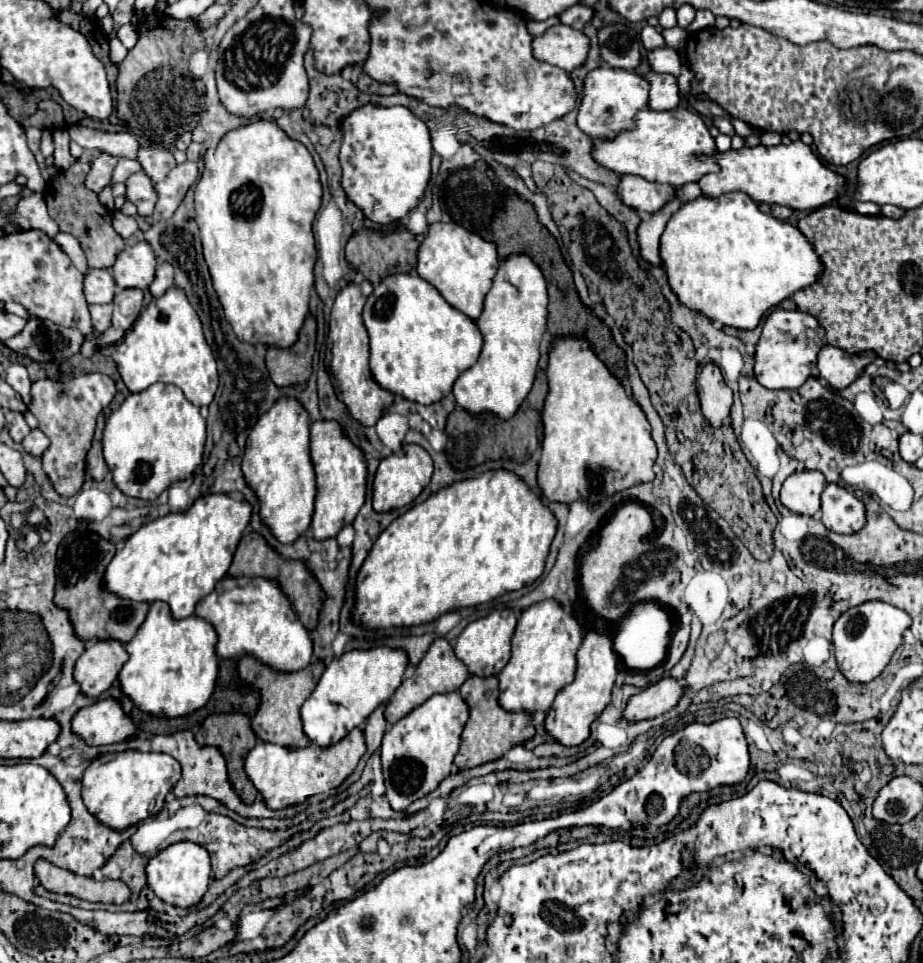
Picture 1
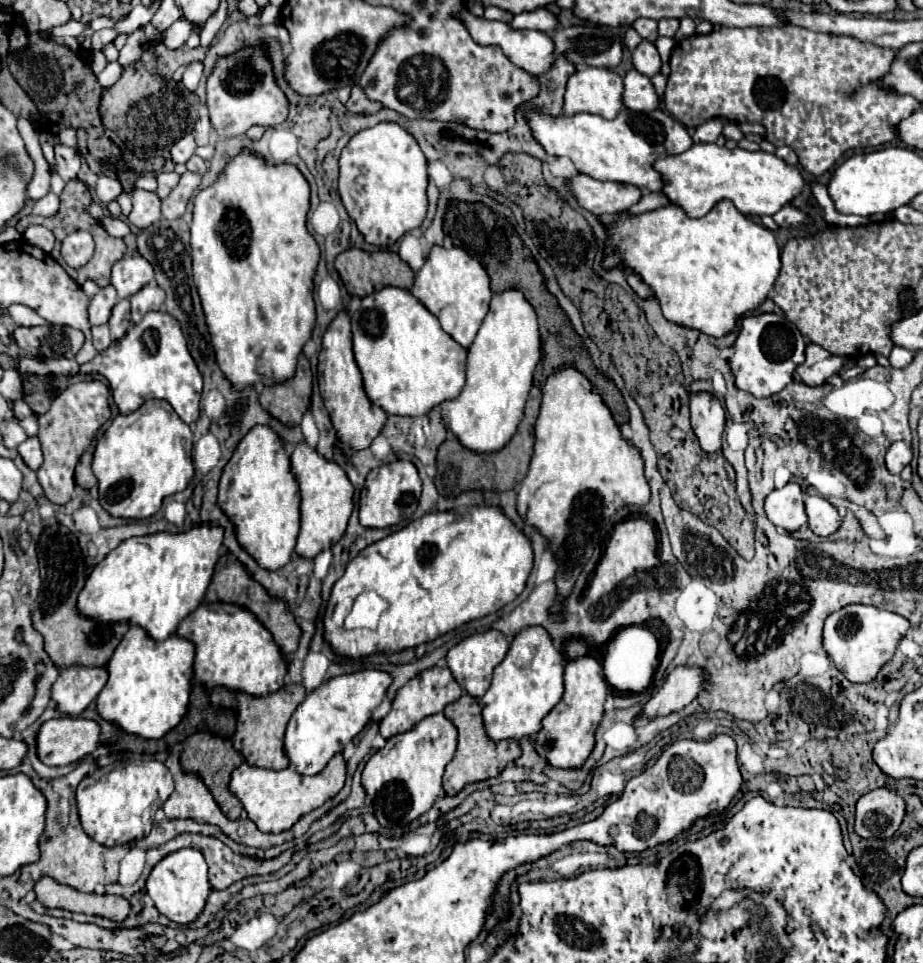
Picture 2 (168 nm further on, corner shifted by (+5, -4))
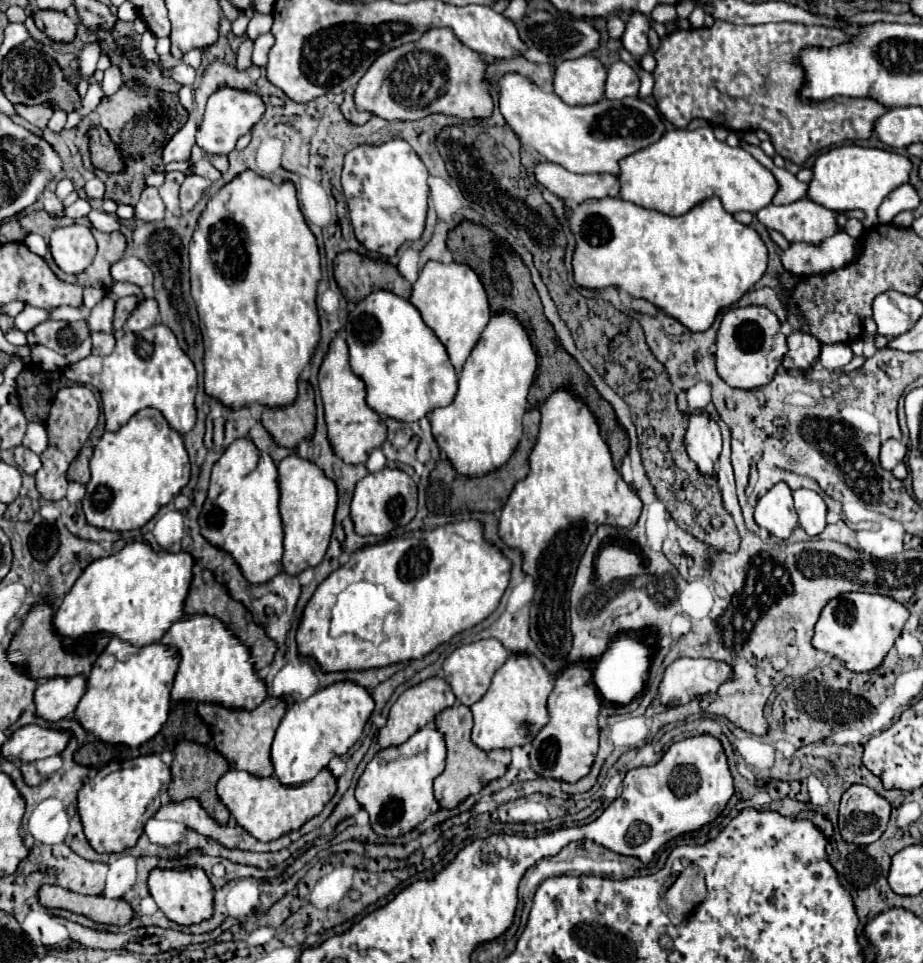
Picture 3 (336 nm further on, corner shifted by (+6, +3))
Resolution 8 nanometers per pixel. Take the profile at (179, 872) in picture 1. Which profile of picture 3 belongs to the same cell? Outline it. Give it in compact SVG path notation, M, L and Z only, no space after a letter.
M154 867L148 877L148 887L150 887L150 895L154 897L158 909L170 921L176 921L178 925L192 925L192 923L200 923L200 921L212 917L214 889L212 889L210 879L206 877L206 873L200 867L190 867L190 869L182 869L182 871Z

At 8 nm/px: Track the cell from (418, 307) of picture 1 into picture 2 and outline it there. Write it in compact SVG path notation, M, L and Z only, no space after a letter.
M387 286L373 296L361 300L359 318L353 326L353 352L355 362L363 374L363 386L373 404L395 416L425 416L433 406L445 400L455 400L465 384L467 350L461 348L439 326L439 320L409 292L395 286Z

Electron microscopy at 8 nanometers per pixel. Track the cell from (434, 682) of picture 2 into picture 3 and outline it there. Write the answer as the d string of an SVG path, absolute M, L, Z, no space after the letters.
M430 677L418 685L412 685L410 689L406 689L396 703L390 707L390 715L388 715L388 723L380 729L378 733L378 743L380 747L390 747L390 745L400 745L404 741L408 741L408 737L424 727L428 721L432 721L442 709L452 707L456 703L456 697L452 693L452 687L444 681L444 677Z

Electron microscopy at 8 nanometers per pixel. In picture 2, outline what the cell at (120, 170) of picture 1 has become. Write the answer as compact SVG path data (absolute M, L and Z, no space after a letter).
M99 176L95 192L97 192L97 198L103 204L107 204L107 202L115 200L123 192L123 188L121 188L121 184L119 184L119 180L115 176Z

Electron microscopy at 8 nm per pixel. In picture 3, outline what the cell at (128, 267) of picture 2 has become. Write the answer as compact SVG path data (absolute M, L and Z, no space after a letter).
M122 257L112 265L112 279L114 281L128 281L140 287L150 287L152 285L152 271L150 267L140 261L138 257Z

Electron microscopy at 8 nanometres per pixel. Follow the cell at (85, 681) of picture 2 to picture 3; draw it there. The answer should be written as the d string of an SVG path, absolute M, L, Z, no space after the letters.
M86 675L42 679L36 693L36 713L48 721L58 721L74 713L78 701L86 691Z

